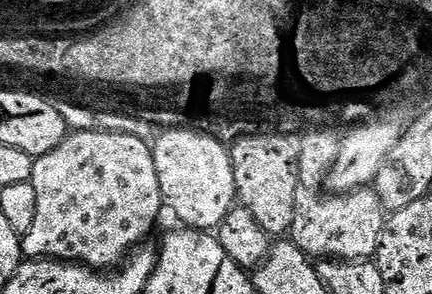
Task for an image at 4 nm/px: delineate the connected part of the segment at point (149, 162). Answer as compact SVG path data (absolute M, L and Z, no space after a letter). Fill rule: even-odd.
M71 131L57 149L38 156L31 174L31 184L37 192L37 217L29 233L21 237L24 256L28 260L74 261L96 269L118 268L146 240L143 238L165 211L151 149L152 144L129 133Z

